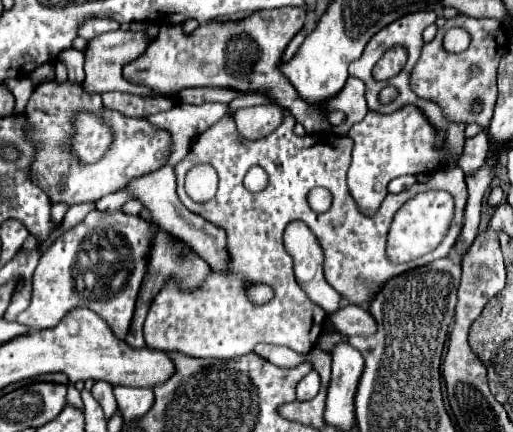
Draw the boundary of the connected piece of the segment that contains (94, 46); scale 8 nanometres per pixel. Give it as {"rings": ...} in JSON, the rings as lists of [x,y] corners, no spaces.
{"rings":[[[111,31],[111,33],[103,33],[101,37],[93,37],[87,43],[85,49],[85,81],[83,81],[83,89],[87,93],[105,93],[105,91],[129,91],[129,93],[141,93],[141,95],[160,95],[151,91],[148,87],[139,87],[139,85],[127,83],[121,77],[121,67],[131,61],[137,59],[149,45],[149,37],[143,31]]]}

